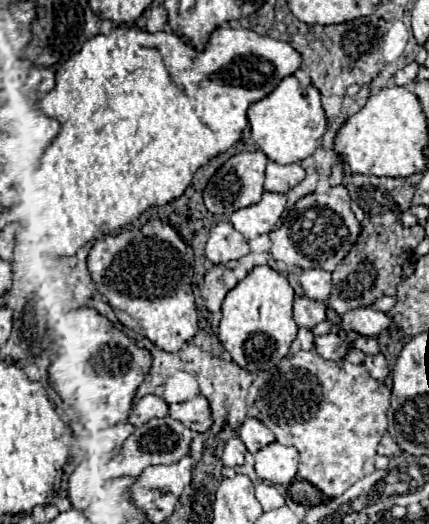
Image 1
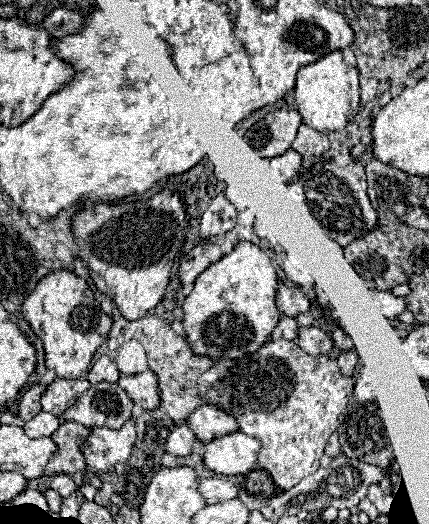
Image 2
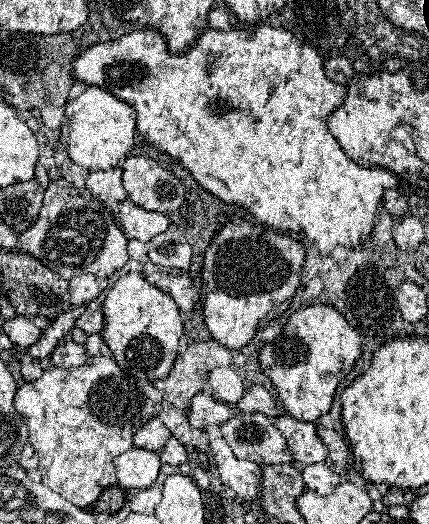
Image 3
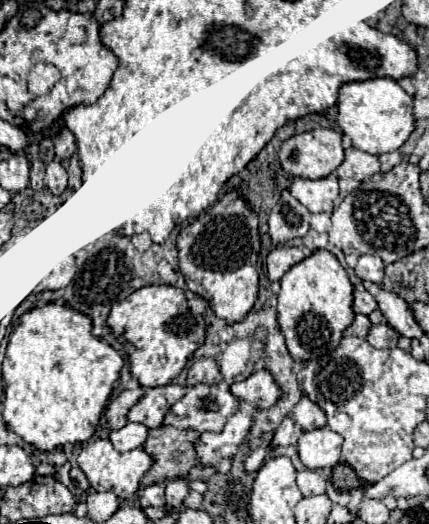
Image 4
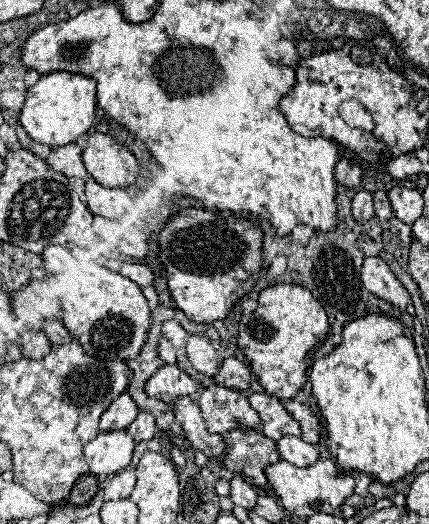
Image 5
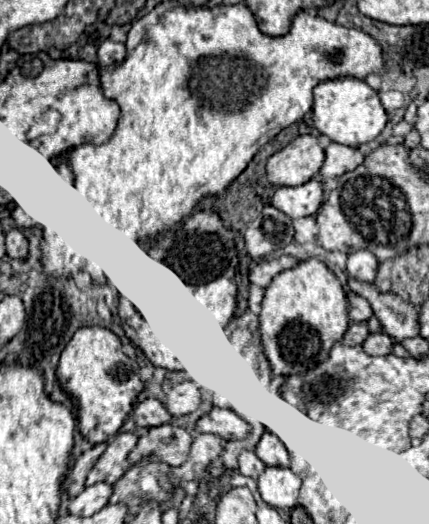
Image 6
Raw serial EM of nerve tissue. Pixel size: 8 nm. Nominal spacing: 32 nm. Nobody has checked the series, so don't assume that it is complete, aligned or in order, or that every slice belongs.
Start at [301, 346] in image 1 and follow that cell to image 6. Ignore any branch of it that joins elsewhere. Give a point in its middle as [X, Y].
[358, 335]

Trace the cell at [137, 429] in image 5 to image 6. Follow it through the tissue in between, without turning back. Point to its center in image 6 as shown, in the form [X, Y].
[252, 464]

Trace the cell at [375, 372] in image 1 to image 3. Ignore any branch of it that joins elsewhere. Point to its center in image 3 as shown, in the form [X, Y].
[30, 367]

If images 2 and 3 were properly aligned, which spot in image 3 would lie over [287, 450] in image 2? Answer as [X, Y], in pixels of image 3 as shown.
[83, 467]

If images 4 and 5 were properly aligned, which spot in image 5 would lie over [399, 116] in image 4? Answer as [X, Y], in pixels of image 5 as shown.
[37, 106]

